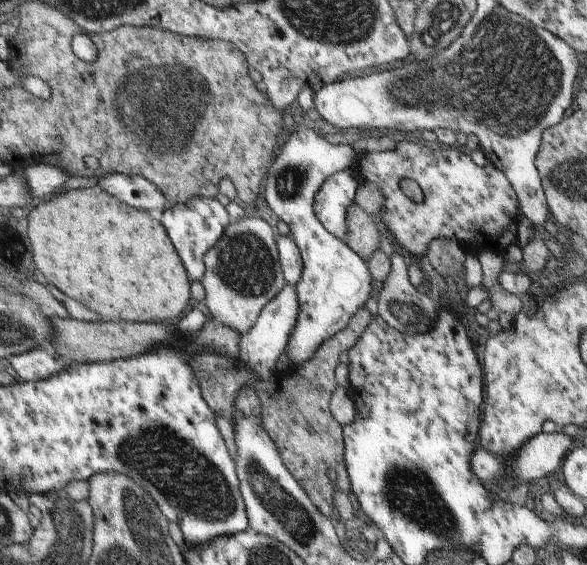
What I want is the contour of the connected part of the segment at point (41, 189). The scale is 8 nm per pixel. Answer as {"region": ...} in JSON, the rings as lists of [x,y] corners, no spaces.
{"region":[[[39,163],[27,166],[24,178],[28,189],[35,197],[43,197],[57,188],[65,185],[73,174],[65,171],[61,165]]]}

